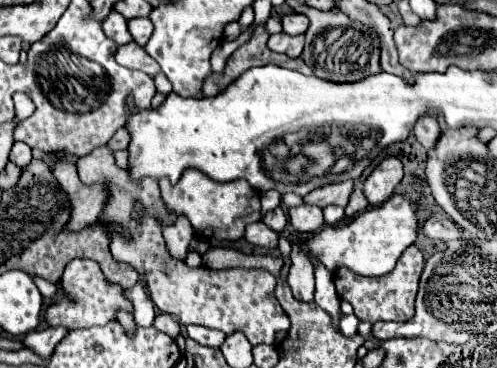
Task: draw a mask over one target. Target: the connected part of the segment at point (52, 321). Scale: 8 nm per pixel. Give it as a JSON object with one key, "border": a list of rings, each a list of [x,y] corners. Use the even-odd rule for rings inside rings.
{"border":[[[74,259],[64,269],[64,275],[60,281],[60,299],[56,299],[46,309],[46,325],[48,327],[66,327],[68,331],[90,329],[90,327],[108,325],[110,321],[116,321],[116,313],[120,309],[128,311],[128,313],[134,311],[132,301],[124,295],[124,289],[114,283],[110,285],[96,261]]]}

